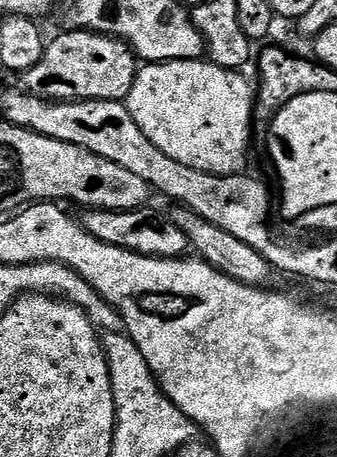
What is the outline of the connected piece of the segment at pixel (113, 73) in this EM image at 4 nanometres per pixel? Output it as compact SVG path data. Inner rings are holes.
M68 28L65 31L45 45L42 57L23 74L23 89L47 102L124 102L134 77L134 55L128 45L109 34L96 34L92 30Z

